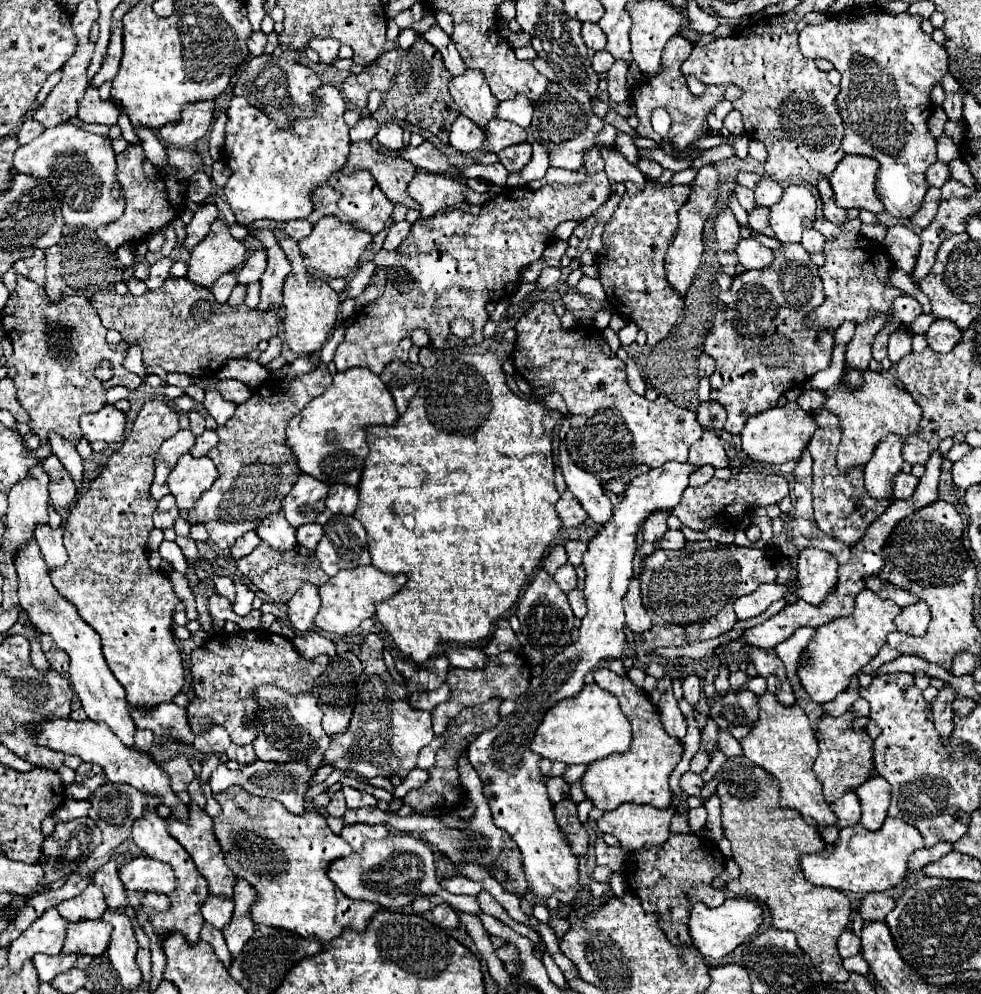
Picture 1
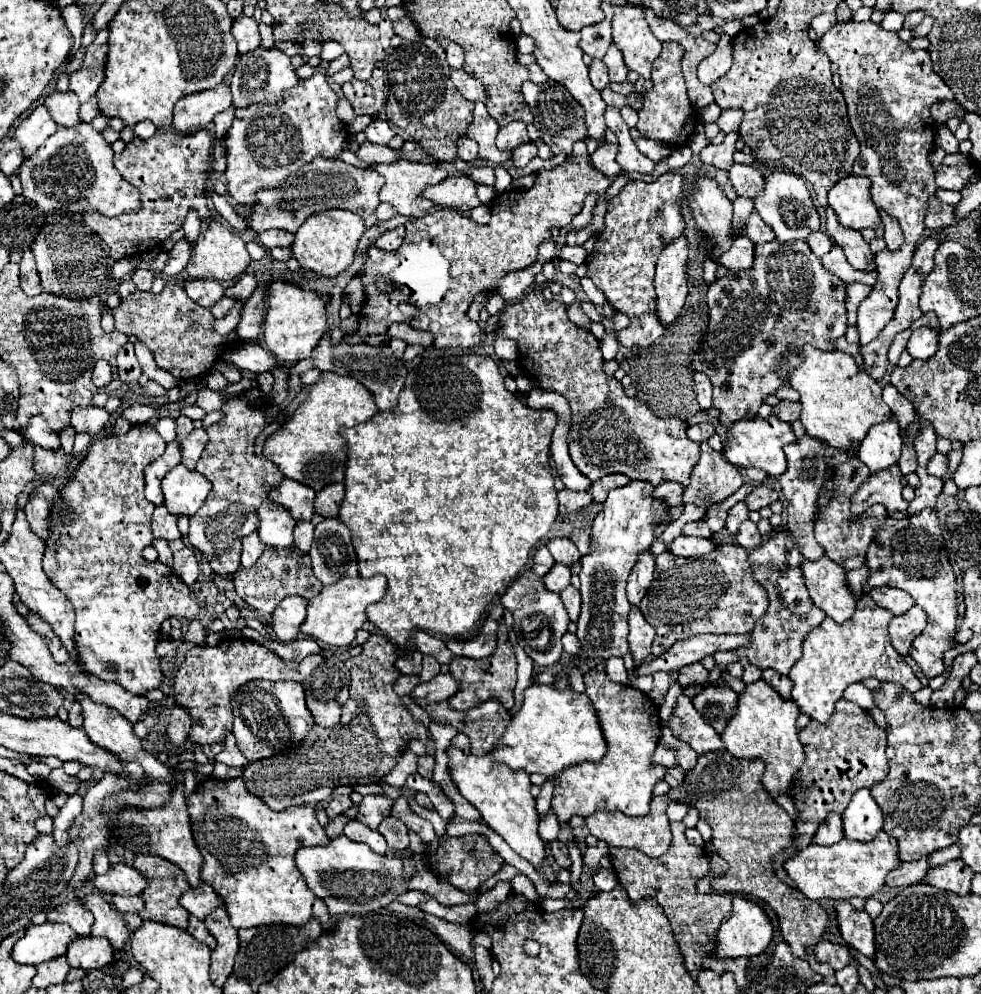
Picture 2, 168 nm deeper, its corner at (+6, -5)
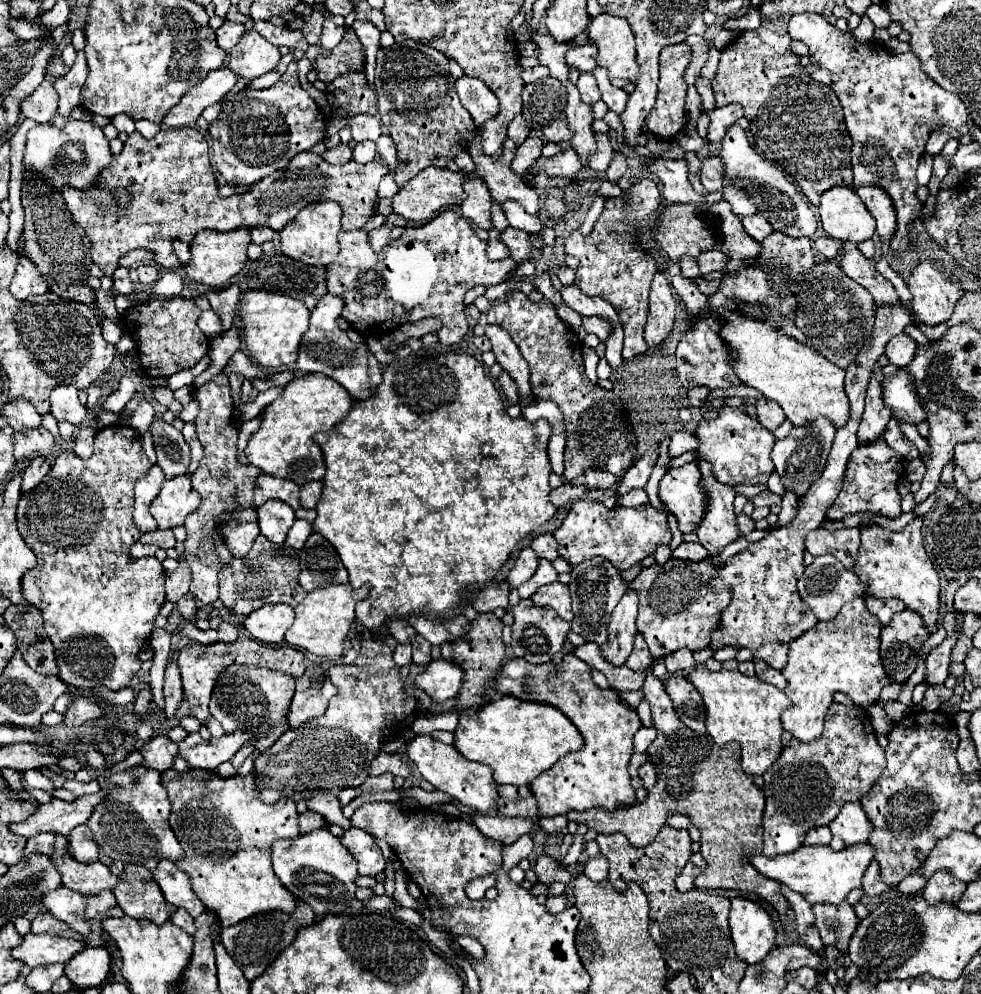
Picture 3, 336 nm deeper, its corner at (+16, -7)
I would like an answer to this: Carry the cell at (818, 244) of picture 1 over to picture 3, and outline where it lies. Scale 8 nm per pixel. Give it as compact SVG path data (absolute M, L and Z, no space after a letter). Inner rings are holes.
M816 238L814 240L814 250L824 256L824 258L836 258L840 254L840 242L832 238Z

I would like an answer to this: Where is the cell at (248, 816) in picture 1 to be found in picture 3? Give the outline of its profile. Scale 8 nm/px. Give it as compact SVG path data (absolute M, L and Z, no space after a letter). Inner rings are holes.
M166 770L162 774L164 788L168 790L170 802L172 802L172 814L170 814L170 826L184 850L184 858L176 862L176 866L190 876L194 894L204 902L204 906L218 916L222 928L234 926L248 916L260 914L260 912L272 912L282 910L286 914L296 910L296 898L292 892L288 892L282 882L276 878L272 870L272 844L280 838L298 838L298 810L296 802L290 798L278 800L274 806L264 804L258 800L254 790L254 776L230 776L222 778L208 770L188 770L180 776L174 770Z

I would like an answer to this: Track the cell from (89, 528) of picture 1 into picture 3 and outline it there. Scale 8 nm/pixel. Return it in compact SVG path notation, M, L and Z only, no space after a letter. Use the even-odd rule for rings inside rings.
M116 424L116 426L108 426L108 428L102 428L98 434L96 434L96 440L94 440L94 454L88 458L88 460L82 460L80 456L76 456L72 450L66 450L62 452L58 458L56 458L56 464L52 466L52 470L48 472L48 476L44 476L44 480L32 490L28 492L28 496L22 496L20 498L20 504L18 504L18 514L16 514L16 520L18 520L18 530L22 534L22 538L26 540L28 548L36 554L38 558L38 564L34 570L30 570L24 578L22 578L22 592L26 596L26 600L30 604L34 604L36 608L42 610L42 616L44 616L44 626L46 626L46 632L56 648L56 660L58 660L58 670L60 670L60 678L70 684L70 686L76 686L76 688L98 688L98 686L104 686L104 688L110 688L110 690L122 690L126 686L130 686L132 678L138 674L140 666L142 666L142 660L138 658L140 650L146 646L146 642L150 640L150 632L154 628L154 618L158 616L158 610L160 606L164 604L166 600L166 592L164 592L164 568L160 564L158 558L142 558L142 560L136 560L132 562L128 558L128 550L130 546L140 538L140 532L132 520L132 512L134 512L134 482L144 476L144 472L148 472L150 468L150 460L148 456L144 454L142 450L142 444L140 444L140 436L130 428L130 426L122 426Z

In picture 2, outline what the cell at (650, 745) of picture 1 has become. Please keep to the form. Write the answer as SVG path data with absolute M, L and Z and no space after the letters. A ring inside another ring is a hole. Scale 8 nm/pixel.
M604 666L586 670L584 684L608 750L600 762L580 762L578 766L570 766L570 770L560 770L552 778L552 810L558 814L558 822L568 822L572 816L588 816L596 810L620 810L626 816L646 816L652 788L666 774L664 766L652 766L652 754L660 738L658 708L644 692L612 682Z

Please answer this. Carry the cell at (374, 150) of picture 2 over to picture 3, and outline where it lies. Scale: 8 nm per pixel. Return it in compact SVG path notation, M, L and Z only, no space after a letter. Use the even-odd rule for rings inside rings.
M340 144L340 146L332 148L332 150L326 150L322 154L322 158L326 162L330 162L330 164L346 164L346 162L352 160L352 148L348 144Z

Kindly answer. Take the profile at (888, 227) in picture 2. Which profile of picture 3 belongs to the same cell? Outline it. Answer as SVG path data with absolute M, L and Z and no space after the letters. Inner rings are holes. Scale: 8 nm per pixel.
M860 188L860 192L856 192L856 194L866 204L868 212L874 216L874 220L878 224L878 228L876 228L878 236L882 240L890 240L896 230L896 212L894 212L888 196L882 196L882 192L876 192L876 188Z

